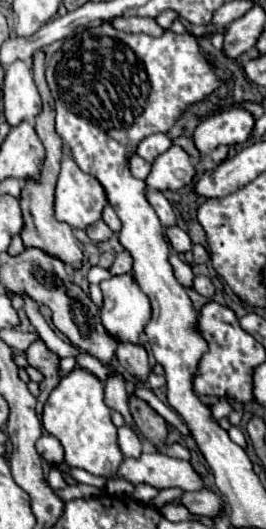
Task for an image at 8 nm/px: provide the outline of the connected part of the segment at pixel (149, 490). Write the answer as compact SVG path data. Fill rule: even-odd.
M141 484L135 488L133 497L138 502L147 504L155 496L157 496L158 493L159 493L159 490L157 490L156 488L147 484Z

